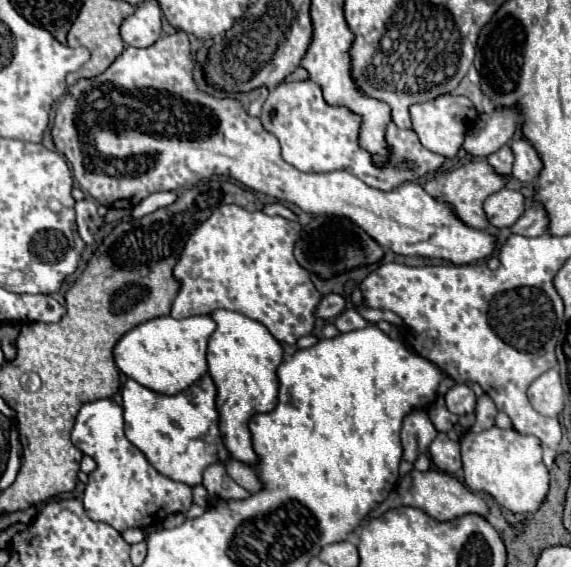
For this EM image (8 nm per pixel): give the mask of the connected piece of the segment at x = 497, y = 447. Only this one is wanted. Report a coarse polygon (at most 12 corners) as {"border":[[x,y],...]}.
{"border":[[490,427],[460,441],[464,481],[534,513],[548,469],[534,435]]}

